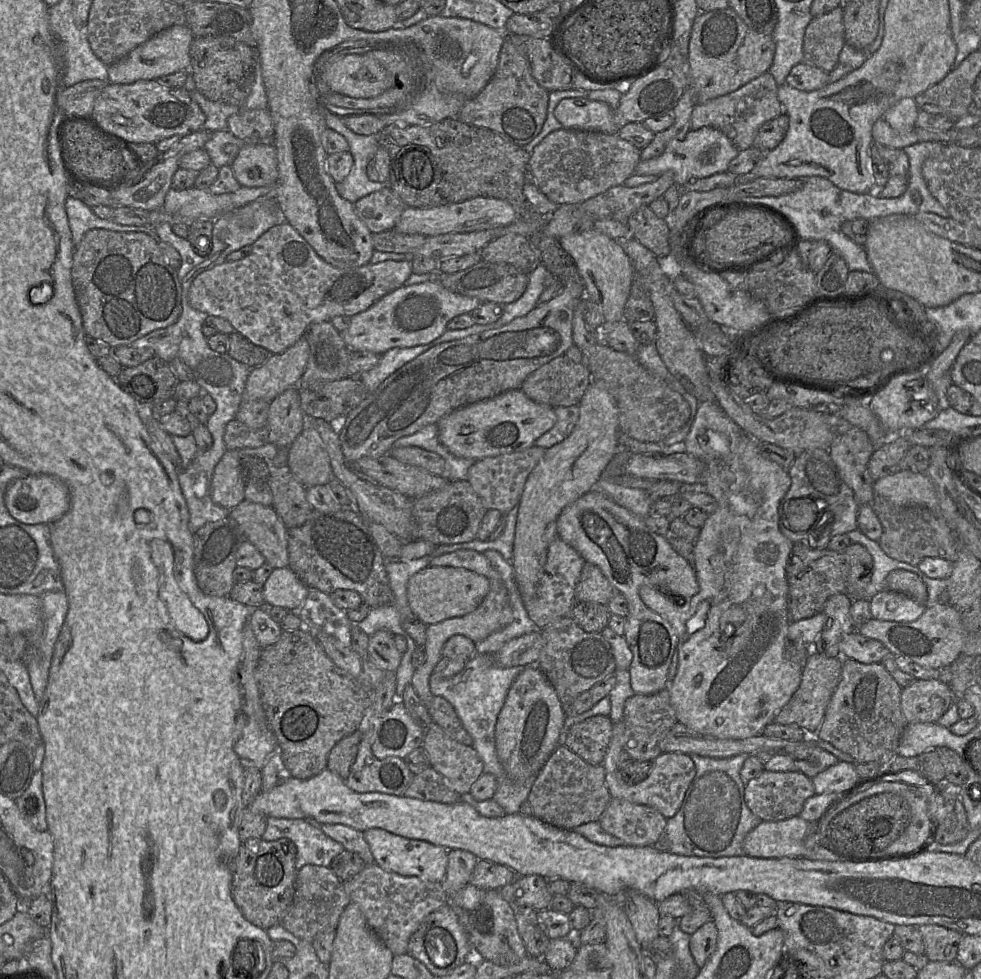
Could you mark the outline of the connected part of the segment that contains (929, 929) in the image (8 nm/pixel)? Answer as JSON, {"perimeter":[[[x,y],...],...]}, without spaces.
{"perimeter":[[[936,924],[921,925],[918,930],[922,935],[925,955],[929,961],[956,961],[963,934]]]}

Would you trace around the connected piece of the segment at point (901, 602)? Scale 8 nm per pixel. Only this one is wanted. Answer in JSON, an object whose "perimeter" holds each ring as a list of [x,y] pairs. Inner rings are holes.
{"perimeter":[[[889,589],[876,593],[869,602],[872,618],[883,621],[912,622],[926,609],[910,596]]]}

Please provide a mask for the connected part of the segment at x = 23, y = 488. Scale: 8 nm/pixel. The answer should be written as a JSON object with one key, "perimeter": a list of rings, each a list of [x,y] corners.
{"perimeter":[[[30,474],[13,481],[6,490],[5,505],[10,515],[24,524],[52,524],[70,508],[70,492],[61,479],[48,474]]]}

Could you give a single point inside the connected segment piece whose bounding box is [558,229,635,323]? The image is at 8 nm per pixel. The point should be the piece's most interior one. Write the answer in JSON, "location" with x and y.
{"location":[606,271]}

